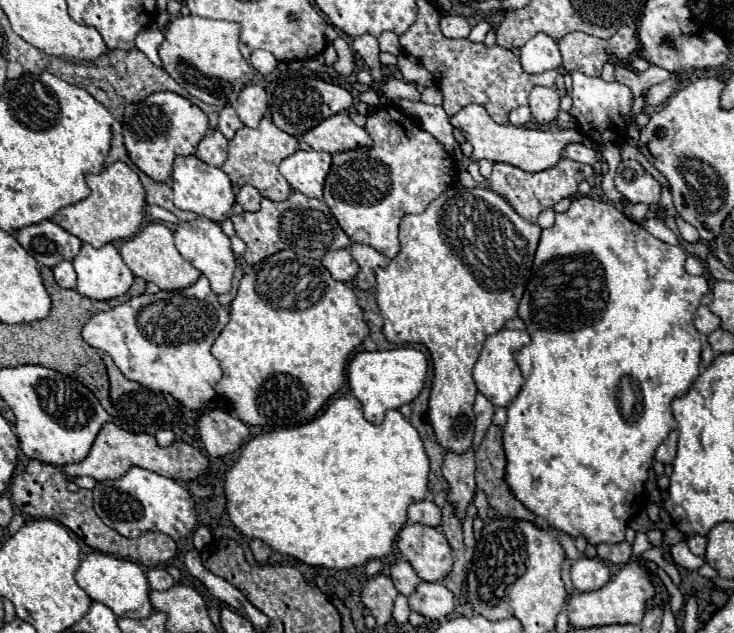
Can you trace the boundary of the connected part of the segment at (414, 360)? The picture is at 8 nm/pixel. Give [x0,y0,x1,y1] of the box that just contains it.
[348,347,428,425]

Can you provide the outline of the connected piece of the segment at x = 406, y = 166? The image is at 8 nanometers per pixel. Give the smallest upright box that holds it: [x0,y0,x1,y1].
[324,107,456,259]

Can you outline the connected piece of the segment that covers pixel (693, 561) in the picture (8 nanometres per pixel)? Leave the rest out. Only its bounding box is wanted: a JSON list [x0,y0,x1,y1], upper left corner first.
[670,541,704,569]

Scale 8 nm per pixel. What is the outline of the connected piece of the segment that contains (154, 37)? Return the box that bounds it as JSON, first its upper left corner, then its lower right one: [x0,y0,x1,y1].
[136,23,164,67]

